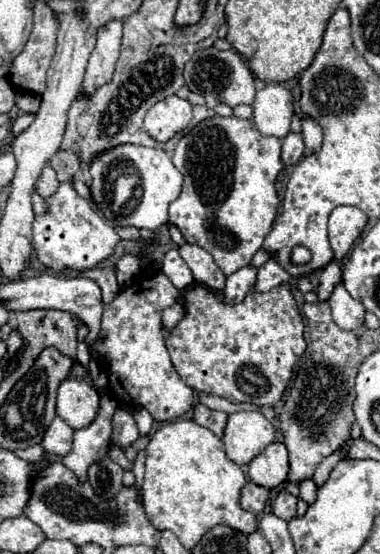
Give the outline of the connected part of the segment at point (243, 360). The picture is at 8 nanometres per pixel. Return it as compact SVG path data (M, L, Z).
M194 284L184 296L184 318L166 336L166 348L178 376L198 394L214 394L230 402L252 402L258 406L274 406L288 386L294 364L306 350L304 320L294 296L286 286L270 292L248 292L240 304L226 304L220 292L212 292L202 284Z

